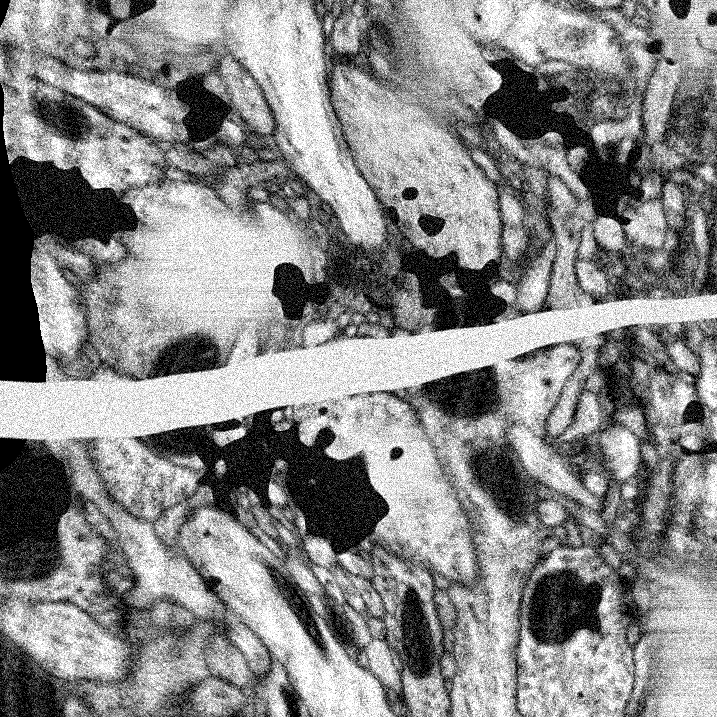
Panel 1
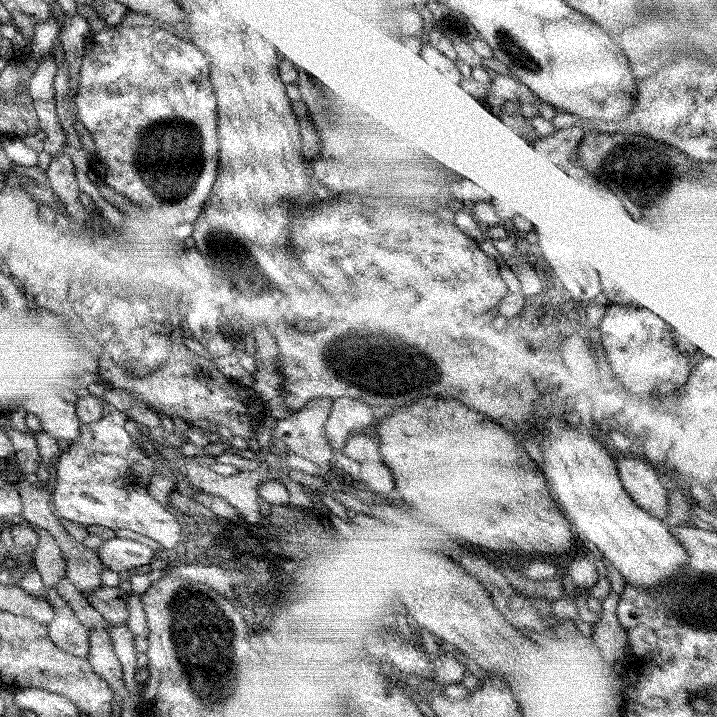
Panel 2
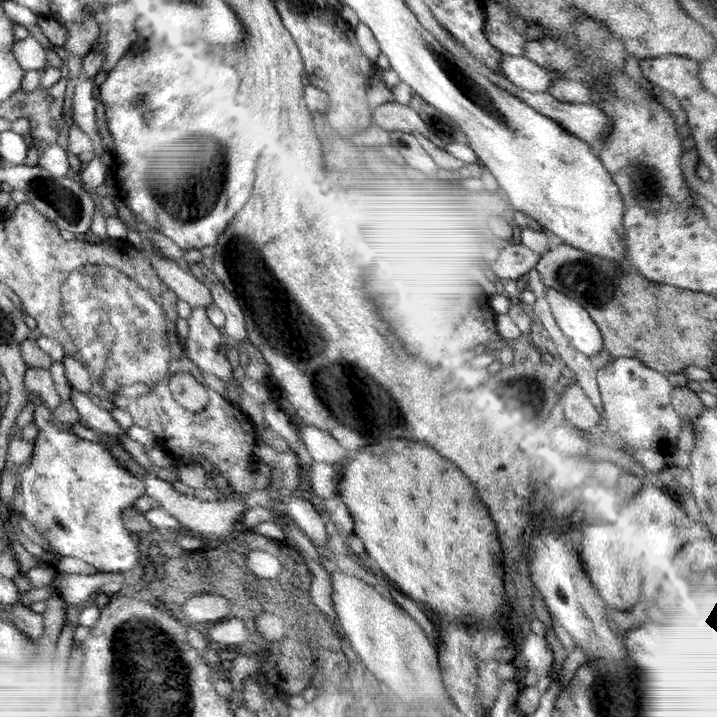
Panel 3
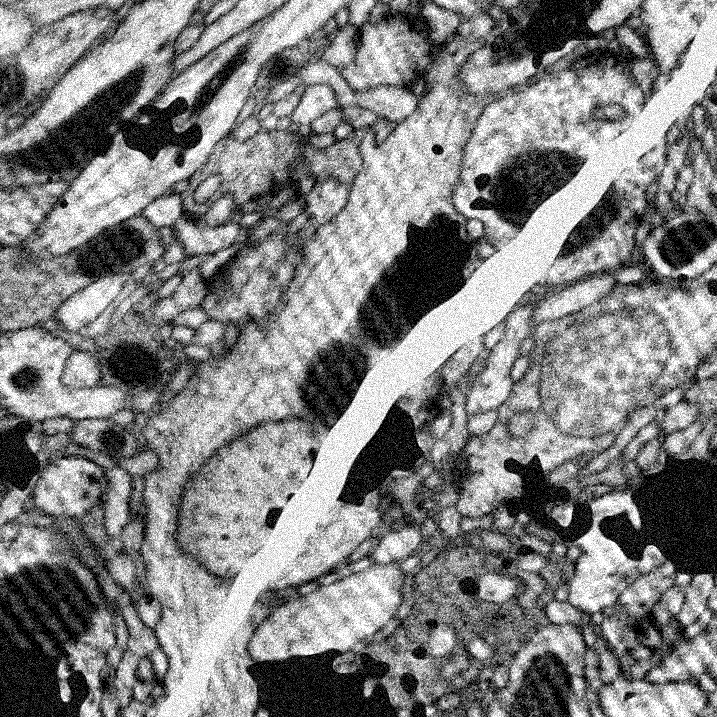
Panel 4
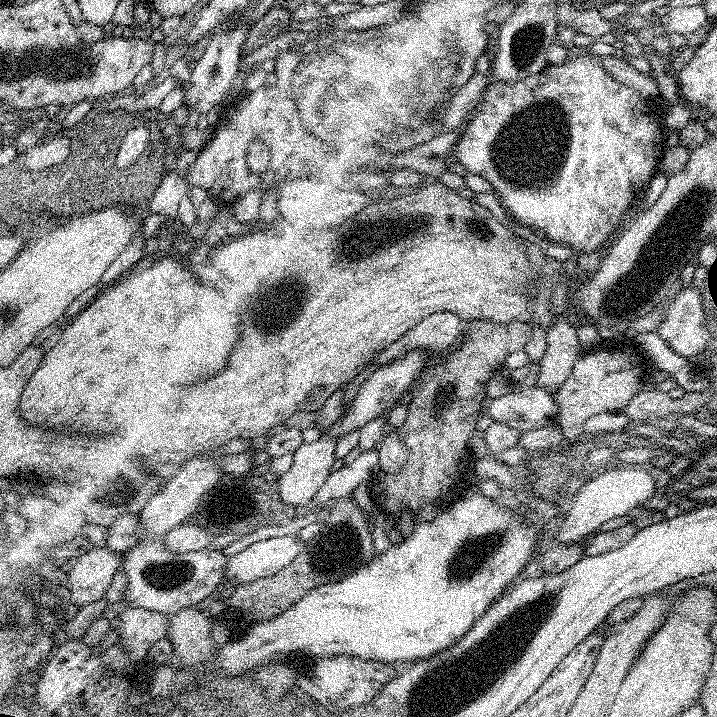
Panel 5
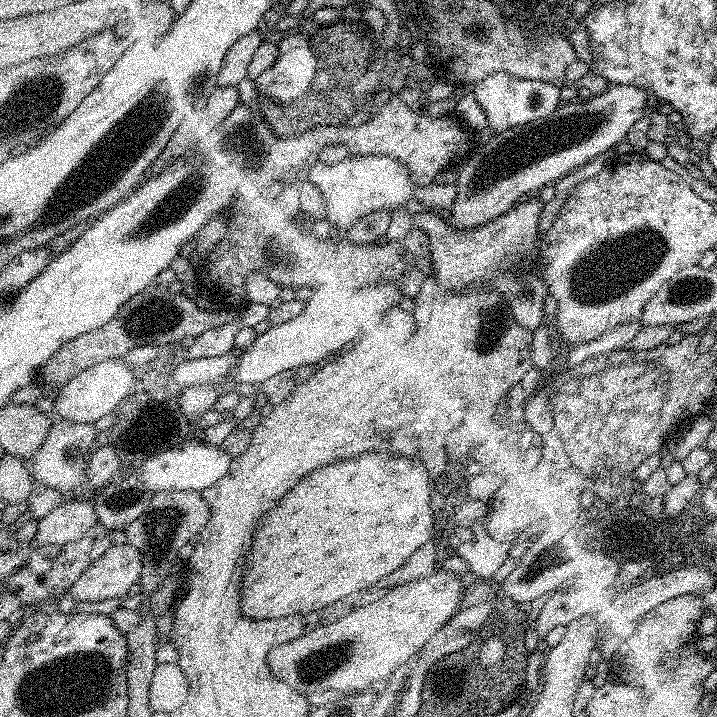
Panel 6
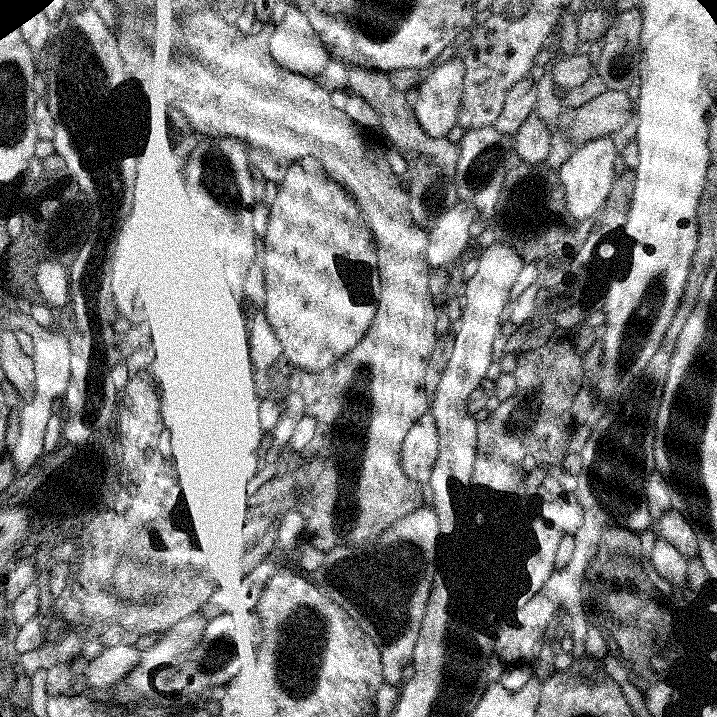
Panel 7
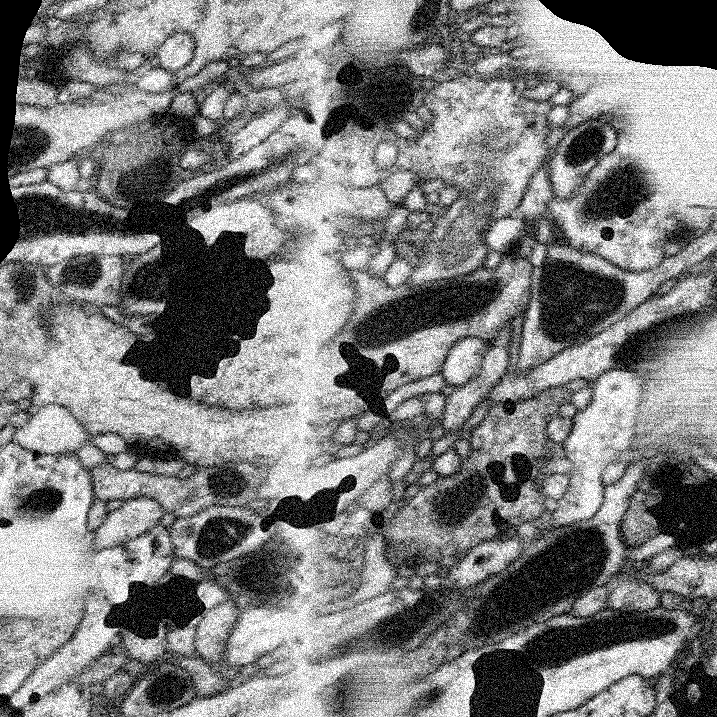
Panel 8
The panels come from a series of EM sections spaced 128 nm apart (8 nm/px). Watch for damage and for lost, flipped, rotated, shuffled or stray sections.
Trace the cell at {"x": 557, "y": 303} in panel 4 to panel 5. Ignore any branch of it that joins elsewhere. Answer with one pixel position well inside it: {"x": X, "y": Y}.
{"x": 465, "y": 101}

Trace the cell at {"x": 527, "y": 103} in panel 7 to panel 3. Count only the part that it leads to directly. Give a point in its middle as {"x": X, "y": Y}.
{"x": 650, "y": 521}

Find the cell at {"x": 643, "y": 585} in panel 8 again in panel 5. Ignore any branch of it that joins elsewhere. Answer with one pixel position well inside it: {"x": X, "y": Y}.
{"x": 601, "y": 542}

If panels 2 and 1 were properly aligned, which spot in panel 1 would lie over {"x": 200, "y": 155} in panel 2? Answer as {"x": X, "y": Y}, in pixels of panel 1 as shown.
{"x": 530, "y": 602}

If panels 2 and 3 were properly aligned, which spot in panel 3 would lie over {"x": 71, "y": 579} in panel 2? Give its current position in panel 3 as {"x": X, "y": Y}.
{"x": 20, "y": 607}

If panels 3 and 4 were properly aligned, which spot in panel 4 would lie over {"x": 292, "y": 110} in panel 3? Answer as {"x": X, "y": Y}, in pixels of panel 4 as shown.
{"x": 422, "y": 120}

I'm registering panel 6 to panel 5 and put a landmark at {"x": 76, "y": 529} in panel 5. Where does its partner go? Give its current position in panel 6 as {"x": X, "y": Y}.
{"x": 104, "y": 548}

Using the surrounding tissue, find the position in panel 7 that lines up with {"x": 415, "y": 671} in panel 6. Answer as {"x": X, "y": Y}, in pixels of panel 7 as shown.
{"x": 108, "y": 217}

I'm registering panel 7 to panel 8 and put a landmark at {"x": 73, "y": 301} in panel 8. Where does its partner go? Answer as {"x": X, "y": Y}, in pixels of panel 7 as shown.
{"x": 186, "y": 115}

